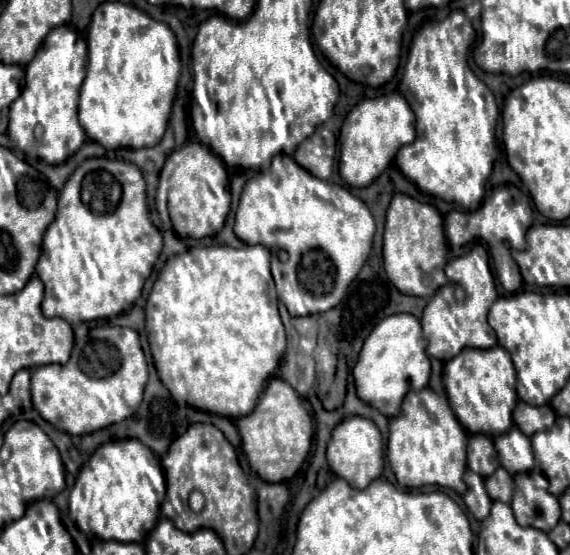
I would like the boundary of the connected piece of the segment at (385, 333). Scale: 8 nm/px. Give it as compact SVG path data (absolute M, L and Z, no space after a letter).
M393 314L383 318L363 342L359 360L355 364L355 386L361 400L375 406L385 416L395 416L399 412L399 400L411 388L425 388L431 374L431 362L425 354L425 340L421 334L421 324L411 314Z

